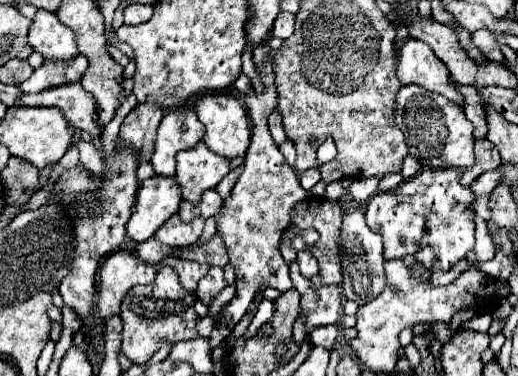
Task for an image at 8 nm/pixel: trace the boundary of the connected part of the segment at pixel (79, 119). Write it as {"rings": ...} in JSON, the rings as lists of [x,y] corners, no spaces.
{"rings":[[[64,84],[38,94],[24,94],[18,106],[54,106],[62,110],[74,128],[90,132],[92,146],[104,154],[102,130],[96,126],[96,102],[92,102],[92,94],[84,92],[80,84]]]}

